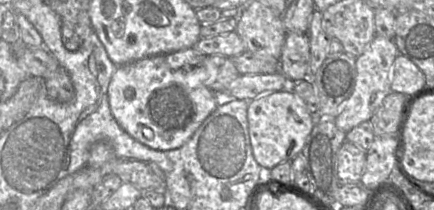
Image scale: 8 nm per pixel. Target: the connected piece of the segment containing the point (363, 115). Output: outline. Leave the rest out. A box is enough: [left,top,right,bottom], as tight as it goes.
[334,35,399,133]

